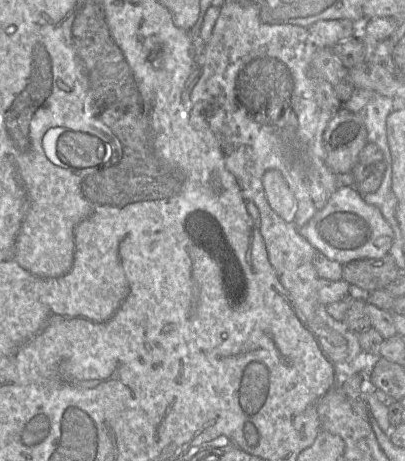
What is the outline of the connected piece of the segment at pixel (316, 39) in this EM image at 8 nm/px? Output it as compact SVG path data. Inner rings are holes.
M347 19L321 20L310 27L308 33L317 48L331 49L339 42L355 37L353 21Z

